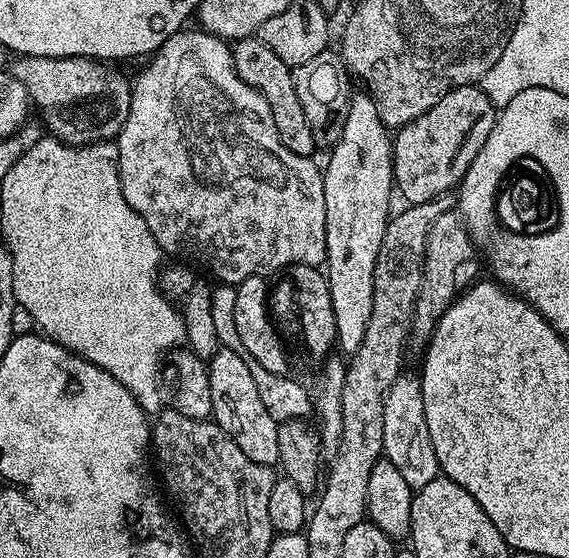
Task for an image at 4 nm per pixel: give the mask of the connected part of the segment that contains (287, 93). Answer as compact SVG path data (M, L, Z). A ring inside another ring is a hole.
M256 35L233 42L232 52L236 75L240 75L244 83L251 85L260 95L264 95L272 111L272 119L276 119L276 131L284 147L288 147L288 151L296 151L296 155L301 157L313 158L316 146L312 127L308 127L308 119L304 119L304 107L300 103L300 95L296 95L291 66L286 65L284 59L280 59L280 55L276 55L276 51L272 51L272 47L265 45Z

